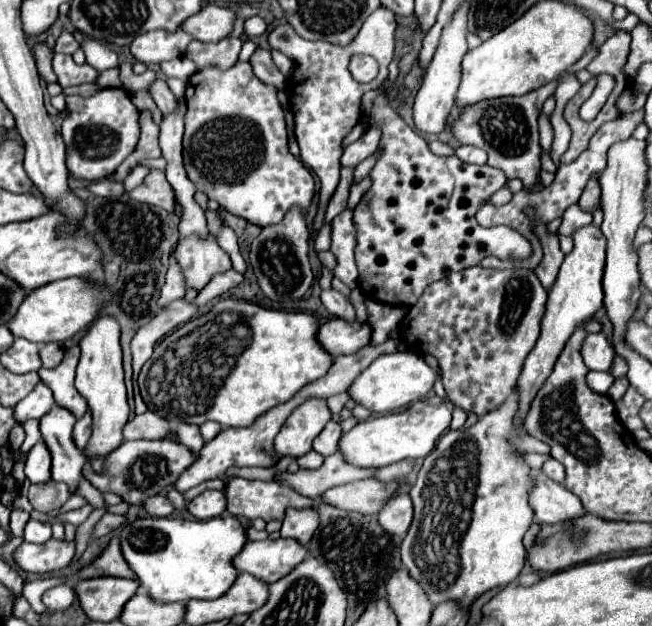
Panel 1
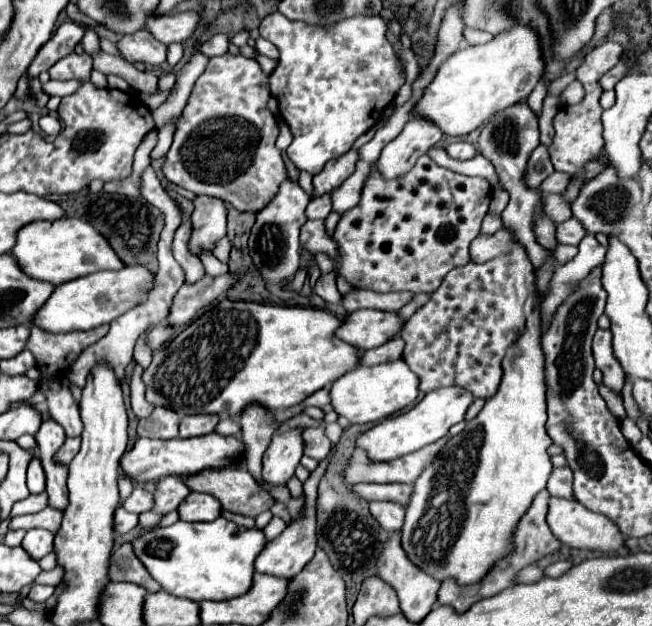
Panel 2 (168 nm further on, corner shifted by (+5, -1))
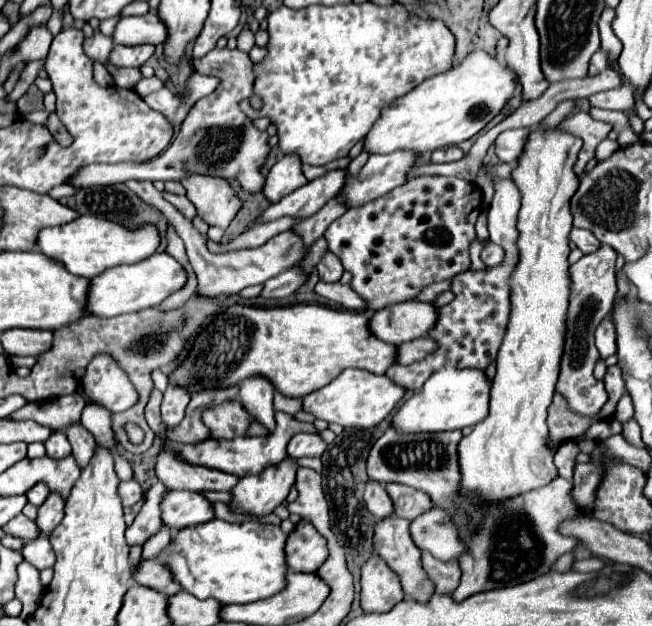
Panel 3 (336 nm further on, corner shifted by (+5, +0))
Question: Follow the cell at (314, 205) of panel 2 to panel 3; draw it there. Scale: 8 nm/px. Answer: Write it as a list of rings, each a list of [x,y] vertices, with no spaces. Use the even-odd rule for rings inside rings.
[[[281,217],[281,219],[277,219],[277,221],[269,221],[269,223],[255,225],[253,229],[249,229],[249,231],[243,233],[243,235],[239,235],[237,239],[233,239],[233,241],[227,243],[227,245],[209,241],[207,247],[209,247],[211,253],[225,253],[225,251],[233,251],[233,249],[257,247],[257,245],[263,245],[265,241],[269,241],[275,233],[287,231],[287,229],[291,229],[293,225],[295,225],[295,219],[293,219],[293,217]]]

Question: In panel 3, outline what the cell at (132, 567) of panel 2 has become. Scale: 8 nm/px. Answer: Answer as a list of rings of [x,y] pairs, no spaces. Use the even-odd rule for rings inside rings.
[[[157,559],[141,561],[141,567],[135,573],[135,581],[139,585],[151,587],[151,589],[155,589],[159,593],[165,593],[165,595],[175,595],[175,593],[181,591],[181,585],[173,579],[169,567],[159,563]],[[171,585],[173,585],[173,591],[171,591]]]

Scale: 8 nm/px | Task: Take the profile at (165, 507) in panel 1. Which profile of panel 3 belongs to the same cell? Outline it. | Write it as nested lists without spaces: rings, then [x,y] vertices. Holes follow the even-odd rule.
[[[129,479],[129,481],[121,481],[117,491],[119,491],[119,497],[121,497],[123,507],[131,507],[131,505],[135,505],[135,503],[141,499],[141,495],[143,495],[141,485],[139,485],[137,481],[133,481],[133,479]]]

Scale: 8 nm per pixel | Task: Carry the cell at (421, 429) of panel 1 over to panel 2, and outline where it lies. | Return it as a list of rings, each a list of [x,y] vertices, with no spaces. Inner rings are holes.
[[[439,388],[439,390],[427,392],[423,396],[423,400],[415,404],[415,408],[411,408],[403,414],[397,414],[397,416],[389,416],[389,418],[381,420],[379,424],[375,424],[373,428],[369,428],[367,432],[363,432],[357,438],[355,446],[365,450],[369,460],[373,460],[373,462],[395,460],[399,456],[411,454],[423,446],[433,444],[439,438],[443,438],[453,424],[463,420],[471,402],[473,402],[473,398],[467,396],[461,388]]]

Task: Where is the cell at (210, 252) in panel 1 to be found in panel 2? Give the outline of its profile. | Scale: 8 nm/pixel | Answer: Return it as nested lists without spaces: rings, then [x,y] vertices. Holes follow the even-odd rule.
[[[209,196],[195,198],[195,210],[191,214],[191,240],[189,252],[201,256],[201,252],[213,252],[215,244],[225,236],[227,228],[227,208],[221,200]]]

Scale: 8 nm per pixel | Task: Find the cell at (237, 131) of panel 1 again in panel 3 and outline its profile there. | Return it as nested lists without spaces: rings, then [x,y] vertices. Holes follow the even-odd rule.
[[[215,47],[203,59],[193,59],[193,65],[197,73],[201,75],[213,75],[219,77],[219,87],[199,99],[189,115],[185,117],[179,135],[173,139],[173,145],[169,145],[159,157],[145,161],[145,163],[93,163],[87,167],[81,167],[71,179],[67,179],[69,185],[75,189],[93,187],[93,185],[113,185],[113,183],[125,183],[129,179],[137,181],[181,181],[189,173],[207,173],[207,175],[219,175],[225,179],[237,179],[245,191],[255,193],[265,185],[265,177],[261,175],[261,167],[269,155],[267,145],[267,133],[257,131],[239,109],[241,99],[247,99],[253,95],[253,61],[247,53],[239,49],[219,49]]]

